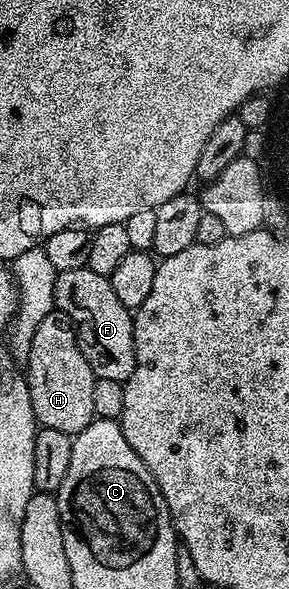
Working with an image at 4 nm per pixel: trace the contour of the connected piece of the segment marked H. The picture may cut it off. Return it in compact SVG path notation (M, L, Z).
M54 311L38 323L38 331L34 331L34 339L30 347L30 355L26 362L28 368L28 381L26 387L30 391L32 413L36 416L37 426L54 431L62 431L69 435L81 433L94 419L94 387L97 378L92 375L92 368L80 350L76 341L76 331L72 320L65 313Z

